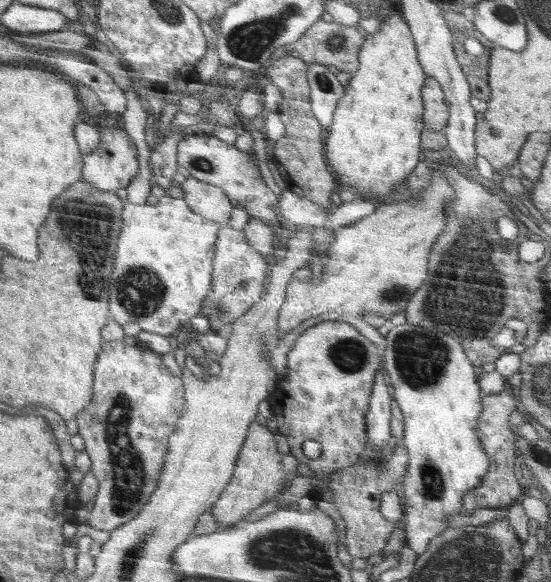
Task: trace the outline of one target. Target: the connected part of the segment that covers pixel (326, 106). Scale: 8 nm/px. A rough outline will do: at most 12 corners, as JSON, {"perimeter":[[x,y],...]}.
{"perimeter":[[309,65],[311,108],[329,127],[345,89],[326,65]]}

